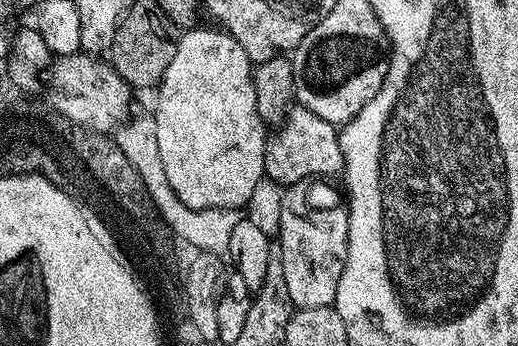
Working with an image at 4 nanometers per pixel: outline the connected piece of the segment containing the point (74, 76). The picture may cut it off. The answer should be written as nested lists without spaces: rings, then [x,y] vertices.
[[[93,54],[59,56],[52,61],[52,101],[57,108],[85,124],[96,128],[109,127],[121,120],[125,105],[131,100],[131,89],[122,76],[113,69],[112,63]]]

